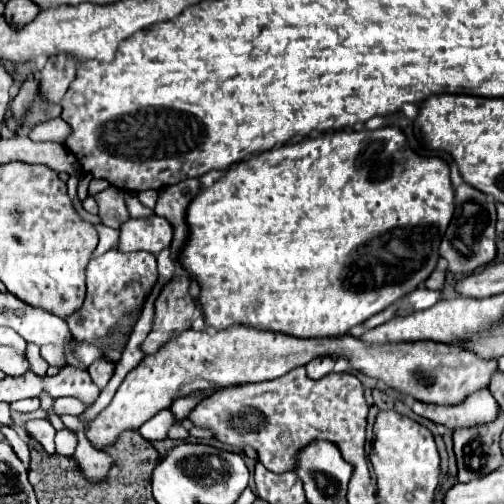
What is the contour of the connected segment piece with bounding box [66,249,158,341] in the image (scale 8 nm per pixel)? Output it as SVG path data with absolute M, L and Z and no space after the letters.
M110 249L102 257L92 259L86 271L88 293L84 305L78 313L66 319L72 337L78 341L96 341L98 337L108 335L112 327L118 323L120 315L128 311L138 311L142 307L144 299L156 285L156 279L158 279L156 257L146 251L122 253L120 249Z

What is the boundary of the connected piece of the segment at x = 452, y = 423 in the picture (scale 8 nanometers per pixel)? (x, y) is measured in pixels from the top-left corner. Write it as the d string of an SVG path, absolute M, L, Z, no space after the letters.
M488 387L478 389L458 405L434 405L434 403L414 401L412 409L414 413L434 423L442 423L448 429L456 429L462 425L476 425L478 421L494 421L494 415L498 413L496 399L492 397Z

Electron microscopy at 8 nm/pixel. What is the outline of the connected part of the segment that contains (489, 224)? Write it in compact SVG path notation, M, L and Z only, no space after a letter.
M462 183L460 187L456 187L456 211L454 211L454 217L442 239L440 255L448 261L448 271L452 271L456 275L472 273L476 267L486 265L496 257L496 201L492 197L488 197L486 193L480 193L478 189L474 189L468 183Z

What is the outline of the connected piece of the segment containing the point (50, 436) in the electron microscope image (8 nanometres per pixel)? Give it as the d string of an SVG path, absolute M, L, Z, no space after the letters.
M34 419L34 431L26 431L26 433L32 435L32 437L36 437L48 453L54 451L56 429L54 429L54 425L48 419Z

